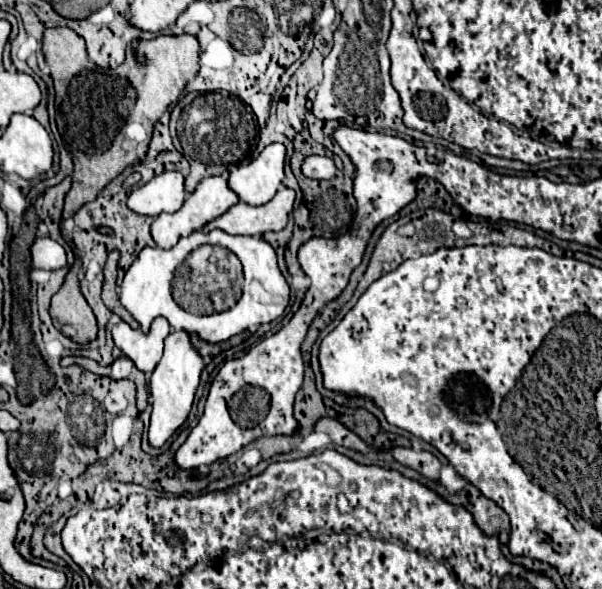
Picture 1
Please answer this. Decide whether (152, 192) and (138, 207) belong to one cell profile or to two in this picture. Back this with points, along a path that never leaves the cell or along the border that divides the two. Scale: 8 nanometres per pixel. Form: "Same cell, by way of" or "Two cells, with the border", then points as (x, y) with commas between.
Same cell, by way of (144, 200)

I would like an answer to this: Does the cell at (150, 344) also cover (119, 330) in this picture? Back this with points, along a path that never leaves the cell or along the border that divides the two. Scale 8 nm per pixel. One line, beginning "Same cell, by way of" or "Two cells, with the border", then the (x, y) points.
Same cell, by way of (134, 337)

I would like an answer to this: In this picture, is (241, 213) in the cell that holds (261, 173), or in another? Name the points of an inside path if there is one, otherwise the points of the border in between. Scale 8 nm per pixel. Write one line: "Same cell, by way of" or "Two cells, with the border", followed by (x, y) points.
Two cells, with the border (240, 202), (254, 206), (265, 205), (284, 186)

